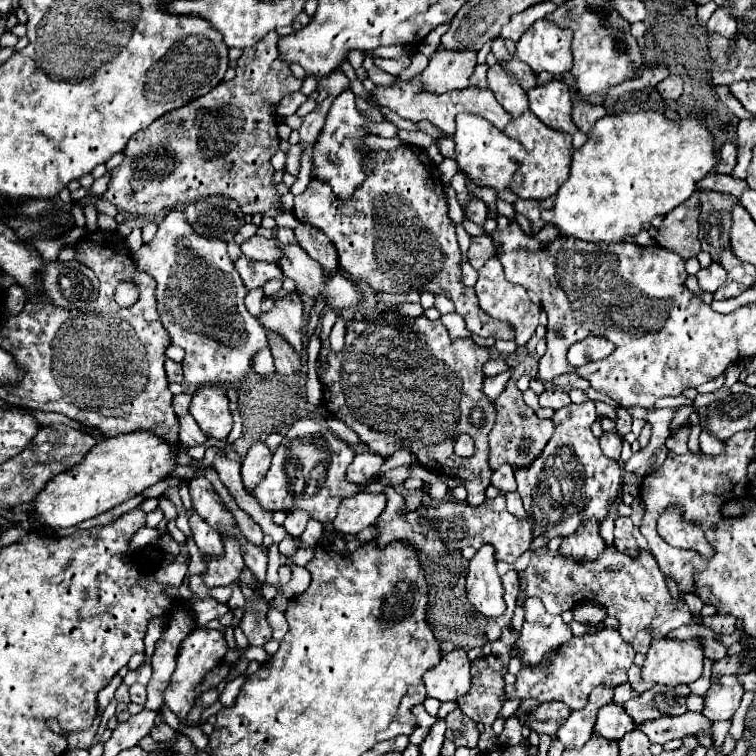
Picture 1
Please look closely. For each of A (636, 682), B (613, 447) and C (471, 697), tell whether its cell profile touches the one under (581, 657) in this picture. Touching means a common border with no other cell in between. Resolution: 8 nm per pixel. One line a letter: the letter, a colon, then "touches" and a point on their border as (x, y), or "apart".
A: touches (628, 671)
B: apart
C: touches (503, 692)

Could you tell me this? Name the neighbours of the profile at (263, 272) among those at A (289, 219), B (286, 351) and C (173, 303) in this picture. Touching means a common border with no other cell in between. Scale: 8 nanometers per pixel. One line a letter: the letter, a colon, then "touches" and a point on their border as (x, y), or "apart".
A: apart
B: apart
C: touches (239, 276)

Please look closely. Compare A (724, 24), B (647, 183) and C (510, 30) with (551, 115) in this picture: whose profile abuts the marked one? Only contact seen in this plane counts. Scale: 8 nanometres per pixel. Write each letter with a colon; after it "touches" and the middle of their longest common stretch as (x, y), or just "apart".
A: apart
B: touches (583, 144)
C: apart

